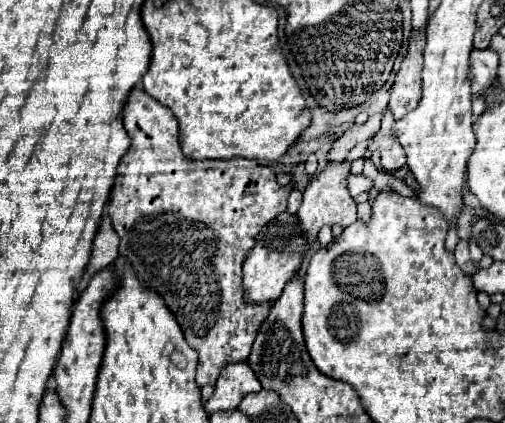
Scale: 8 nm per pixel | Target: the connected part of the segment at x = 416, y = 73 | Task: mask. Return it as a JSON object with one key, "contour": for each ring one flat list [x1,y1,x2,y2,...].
{"contour":[[426,28,412,30,406,54,400,62,400,70,396,72,396,80,390,88,388,110,394,116,394,120,404,118,420,102,422,94,420,70,424,68,424,42,426,42]]}

